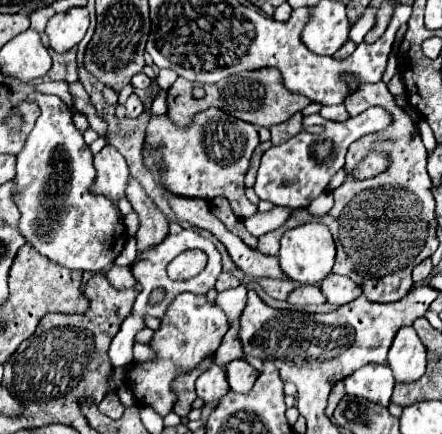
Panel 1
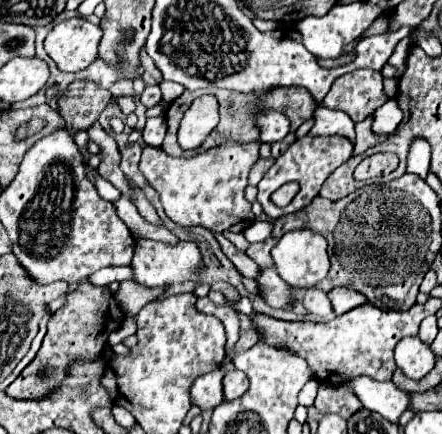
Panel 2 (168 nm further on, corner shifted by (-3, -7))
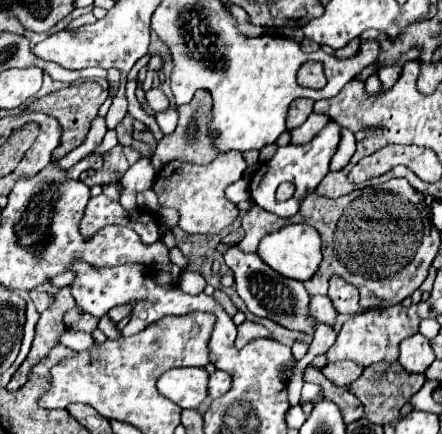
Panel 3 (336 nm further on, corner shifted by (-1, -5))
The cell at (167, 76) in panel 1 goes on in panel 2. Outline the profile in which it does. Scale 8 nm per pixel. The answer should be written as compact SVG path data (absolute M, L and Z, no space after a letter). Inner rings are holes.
M163 80L159 86L161 86L161 92L163 92L165 102L173 102L173 98L181 96L183 90L185 90L181 84L177 84L177 82L167 82L167 80Z

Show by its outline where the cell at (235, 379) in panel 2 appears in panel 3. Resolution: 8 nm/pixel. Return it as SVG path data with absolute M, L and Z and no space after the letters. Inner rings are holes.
M213 372L209 376L209 384L207 384L207 396L209 398L219 398L223 396L227 390L229 390L229 384L231 384L231 376L225 374L225 372Z

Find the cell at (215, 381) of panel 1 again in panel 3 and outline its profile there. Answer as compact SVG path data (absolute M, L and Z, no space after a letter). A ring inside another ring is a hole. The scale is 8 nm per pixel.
M173 368L159 378L157 390L181 408L197 408L207 398L207 378L203 368Z

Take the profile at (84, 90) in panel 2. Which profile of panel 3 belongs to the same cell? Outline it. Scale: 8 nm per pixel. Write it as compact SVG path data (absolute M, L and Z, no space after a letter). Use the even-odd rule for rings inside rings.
M85 82L85 84L79 84L79 86L67 86L67 88L61 88L57 92L51 92L51 94L45 94L37 100L33 100L25 110L15 110L15 114L23 114L23 112L43 112L43 114L49 114L53 116L59 126L61 126L61 142L59 146L53 150L53 158L63 158L65 154L69 154L73 148L81 146L89 128L91 128L91 122L93 118L97 116L97 110L99 106L107 100L107 90L103 90L97 82Z

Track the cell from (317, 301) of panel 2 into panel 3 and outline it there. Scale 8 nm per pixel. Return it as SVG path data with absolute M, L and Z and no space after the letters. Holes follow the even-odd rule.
M313 296L311 298L311 316L327 326L335 326L335 318L337 318L337 310L333 308L331 300L327 296Z

